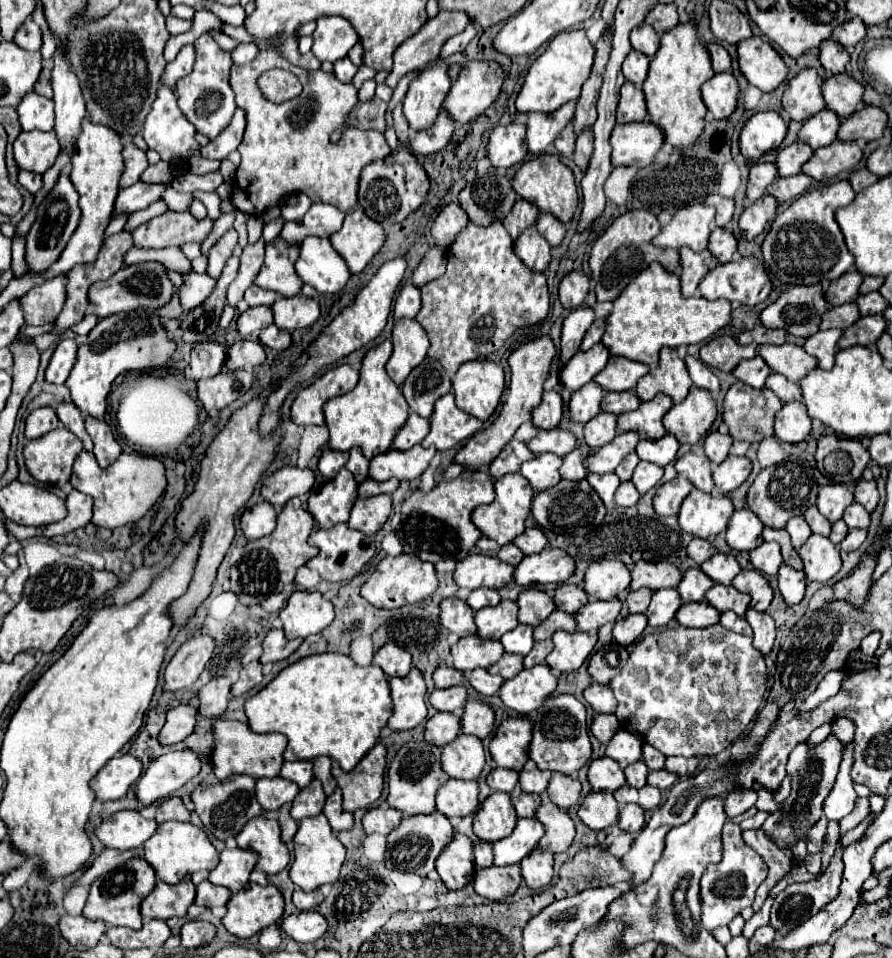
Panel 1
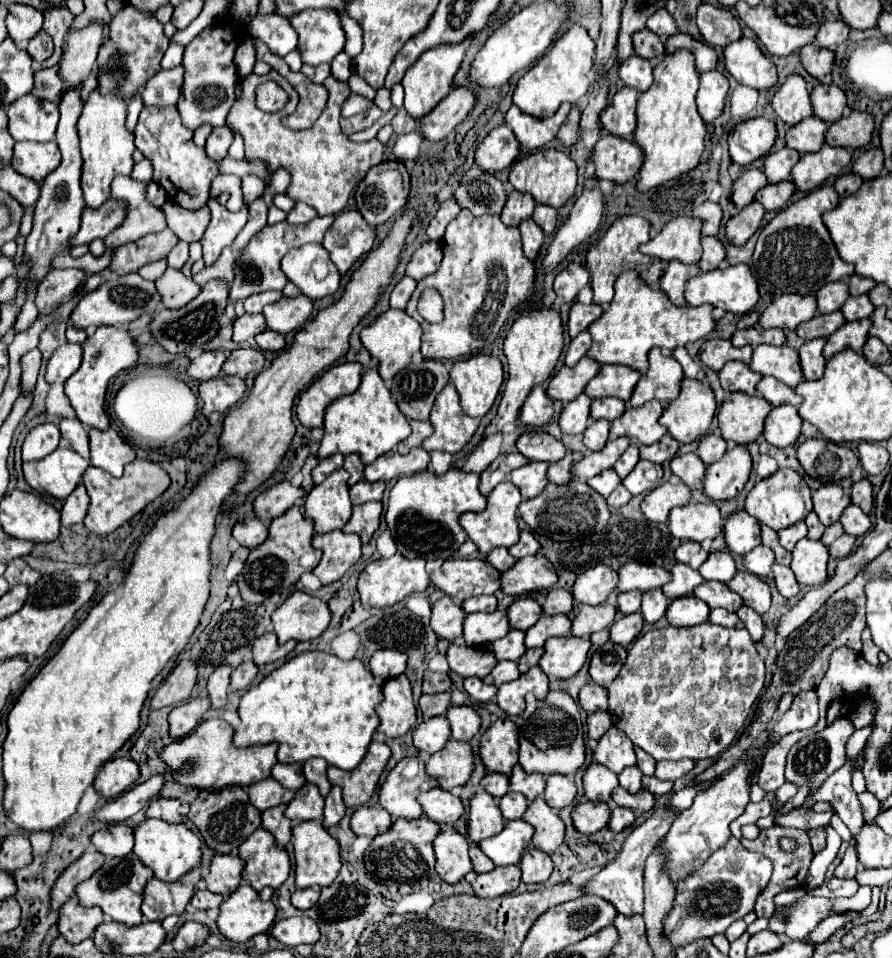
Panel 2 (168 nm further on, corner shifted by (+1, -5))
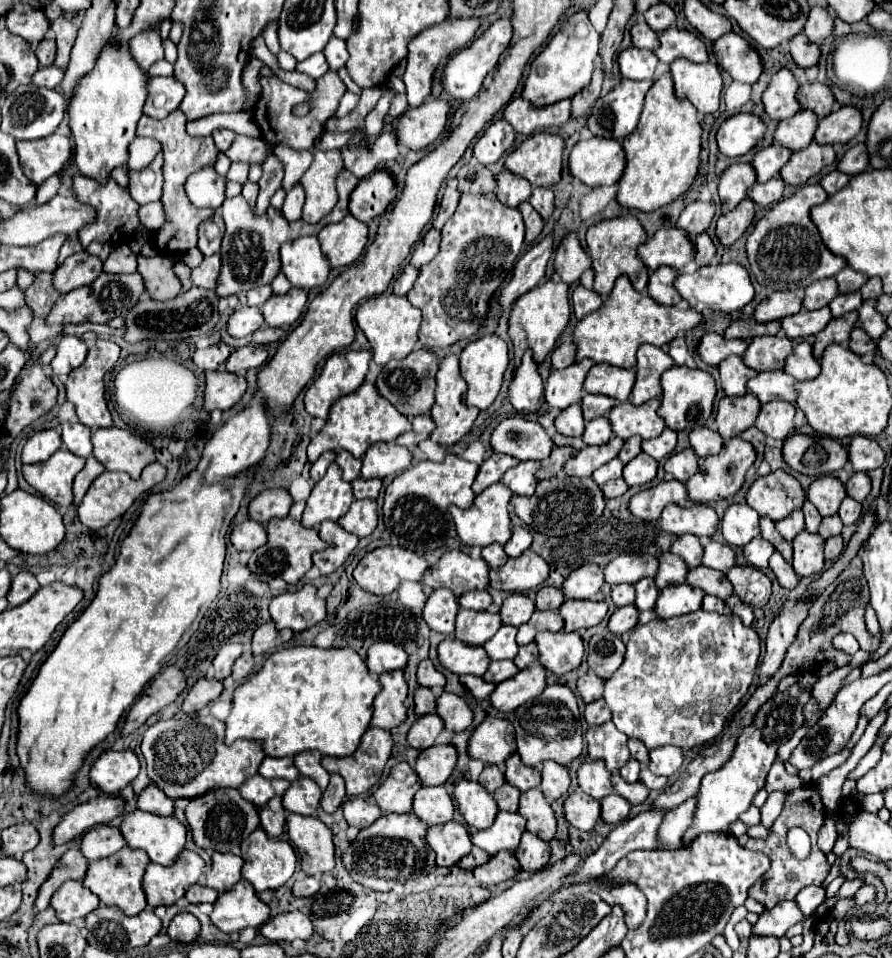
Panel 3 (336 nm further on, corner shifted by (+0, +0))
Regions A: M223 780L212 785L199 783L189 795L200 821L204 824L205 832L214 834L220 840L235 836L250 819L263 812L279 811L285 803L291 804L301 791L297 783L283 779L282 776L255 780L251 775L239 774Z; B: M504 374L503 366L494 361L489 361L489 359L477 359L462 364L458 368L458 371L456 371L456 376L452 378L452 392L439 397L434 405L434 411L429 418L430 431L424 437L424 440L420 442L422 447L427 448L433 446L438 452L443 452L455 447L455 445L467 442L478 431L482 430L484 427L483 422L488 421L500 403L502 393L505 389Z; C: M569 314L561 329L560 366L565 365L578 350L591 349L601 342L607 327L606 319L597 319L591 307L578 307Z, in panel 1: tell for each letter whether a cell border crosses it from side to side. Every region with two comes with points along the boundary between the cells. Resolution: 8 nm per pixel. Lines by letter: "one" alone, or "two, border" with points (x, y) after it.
A: two, border (256, 780), (254, 786), (255, 797), (263, 811)
B: two, border (452, 390), (455, 404), (482, 422)
C: two, border (596, 318), (585, 330), (580, 349)

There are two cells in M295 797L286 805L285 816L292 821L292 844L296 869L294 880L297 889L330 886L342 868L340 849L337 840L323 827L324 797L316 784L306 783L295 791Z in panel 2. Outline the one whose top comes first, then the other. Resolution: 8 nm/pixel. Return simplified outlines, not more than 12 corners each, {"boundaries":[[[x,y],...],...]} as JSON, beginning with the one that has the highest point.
{"boundaries":[[[316,784],[295,791],[284,812],[293,824],[323,819]],[[321,820],[293,824],[297,889],[330,886],[339,843]]]}

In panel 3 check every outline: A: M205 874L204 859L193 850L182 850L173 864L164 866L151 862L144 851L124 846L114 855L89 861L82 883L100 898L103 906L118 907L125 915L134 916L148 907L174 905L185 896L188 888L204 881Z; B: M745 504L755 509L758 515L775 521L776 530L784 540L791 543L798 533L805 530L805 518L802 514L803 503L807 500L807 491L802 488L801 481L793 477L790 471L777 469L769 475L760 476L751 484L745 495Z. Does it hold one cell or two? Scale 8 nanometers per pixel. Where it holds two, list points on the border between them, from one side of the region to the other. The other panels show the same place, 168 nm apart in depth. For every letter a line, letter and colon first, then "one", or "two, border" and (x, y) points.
A: two, border (150, 861), (145, 867), (141, 880), (141, 888), (148, 906)
B: two, border (801, 510), (794, 510), (775, 522)

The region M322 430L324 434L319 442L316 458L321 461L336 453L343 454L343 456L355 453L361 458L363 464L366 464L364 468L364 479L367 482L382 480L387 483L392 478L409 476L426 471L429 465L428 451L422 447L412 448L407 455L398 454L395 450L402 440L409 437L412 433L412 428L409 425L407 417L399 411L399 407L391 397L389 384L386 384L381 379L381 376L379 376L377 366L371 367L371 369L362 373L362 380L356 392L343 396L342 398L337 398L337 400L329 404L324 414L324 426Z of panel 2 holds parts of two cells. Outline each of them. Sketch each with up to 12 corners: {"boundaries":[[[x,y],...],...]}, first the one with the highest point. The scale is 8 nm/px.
{"boundaries":[[[377,366],[324,414],[316,458],[371,464],[412,433]],[[389,451],[365,465],[367,482],[426,471],[428,451]]]}

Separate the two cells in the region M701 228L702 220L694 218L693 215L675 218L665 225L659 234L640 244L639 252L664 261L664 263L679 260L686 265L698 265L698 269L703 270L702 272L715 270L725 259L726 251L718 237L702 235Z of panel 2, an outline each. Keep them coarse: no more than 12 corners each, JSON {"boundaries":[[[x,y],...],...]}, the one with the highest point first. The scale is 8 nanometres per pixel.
{"boundaries":[[[675,218],[639,252],[698,265],[702,220]],[[702,235],[698,269],[715,270],[726,256],[718,237]]]}

